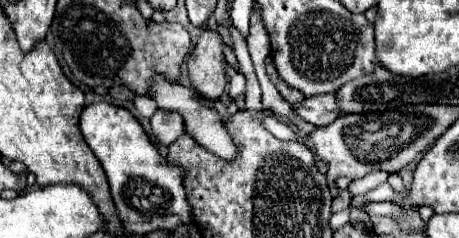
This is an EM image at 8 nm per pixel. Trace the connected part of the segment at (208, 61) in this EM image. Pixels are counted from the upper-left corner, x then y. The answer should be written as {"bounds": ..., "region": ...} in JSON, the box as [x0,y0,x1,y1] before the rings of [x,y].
{"bounds":[188,26,228,102],"region":[[[206,26],[188,58],[188,74],[196,90],[210,102],[216,102],[228,84],[224,64],[222,36]]]}

